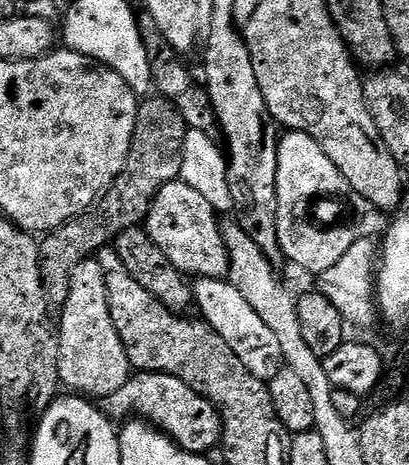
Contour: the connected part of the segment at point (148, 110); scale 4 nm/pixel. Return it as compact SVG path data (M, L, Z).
M149 96L140 103L129 158L121 174L93 209L55 228L40 243L43 286L54 305L61 306L67 300L72 274L80 262L94 257L125 230L140 227L146 221L156 194L164 185L179 179L188 130L181 114L168 99Z

